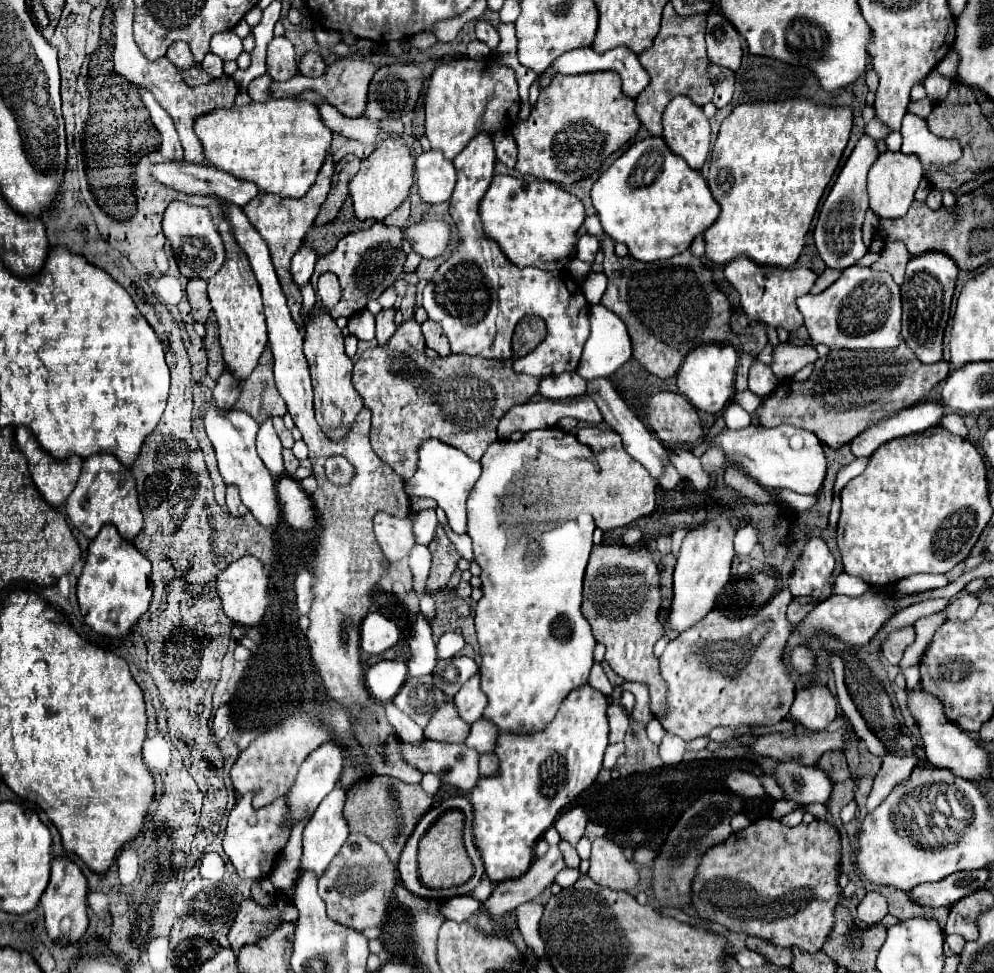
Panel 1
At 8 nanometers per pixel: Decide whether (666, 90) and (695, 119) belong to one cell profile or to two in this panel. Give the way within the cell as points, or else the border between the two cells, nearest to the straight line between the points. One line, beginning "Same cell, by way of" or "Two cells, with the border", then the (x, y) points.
Two cells, with the border (662, 136), (664, 111), (674, 97), (678, 95), (686, 96), (703, 108)

